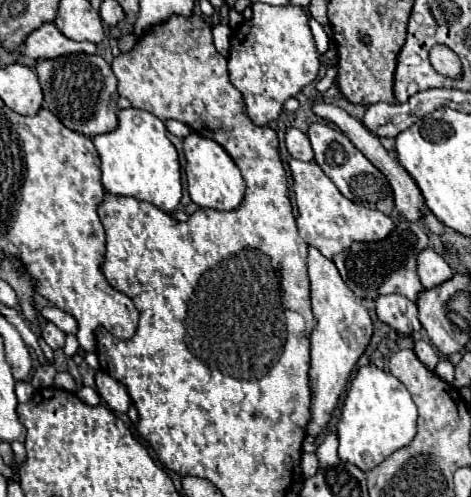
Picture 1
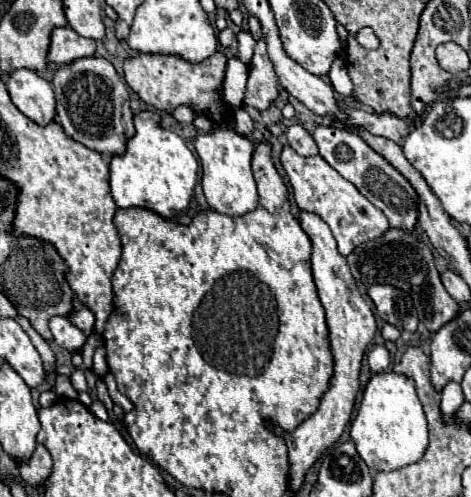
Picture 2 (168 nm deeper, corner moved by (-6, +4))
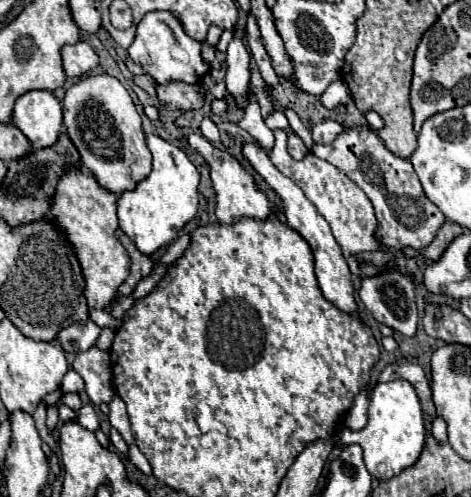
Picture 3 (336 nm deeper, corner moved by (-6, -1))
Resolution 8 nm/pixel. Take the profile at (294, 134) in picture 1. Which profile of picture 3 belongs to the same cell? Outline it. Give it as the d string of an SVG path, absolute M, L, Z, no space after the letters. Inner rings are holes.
M291 133L289 135L289 141L287 141L287 151L289 151L289 155L293 157L293 159L297 159L297 161L301 161L309 151L307 151L307 147L303 145L303 141L295 135L295 133Z

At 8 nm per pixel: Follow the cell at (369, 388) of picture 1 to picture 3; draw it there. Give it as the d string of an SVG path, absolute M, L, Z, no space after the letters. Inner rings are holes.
M405 379L375 385L371 393L367 427L361 431L343 431L337 439L337 447L349 447L353 443L363 447L367 471L381 481L387 481L417 463L425 445L425 425L415 387Z

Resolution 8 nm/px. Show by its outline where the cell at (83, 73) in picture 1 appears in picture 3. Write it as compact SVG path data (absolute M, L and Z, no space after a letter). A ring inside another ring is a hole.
M109 75L83 77L67 89L63 101L63 121L67 133L81 153L83 165L97 183L113 195L135 189L151 173L151 151L145 143L141 117L127 89Z

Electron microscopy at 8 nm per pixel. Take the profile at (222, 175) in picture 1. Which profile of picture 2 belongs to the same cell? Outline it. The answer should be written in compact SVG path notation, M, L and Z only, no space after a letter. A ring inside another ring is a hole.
M211 130L207 134L199 134L193 146L203 168L201 184L209 206L229 216L251 212L257 206L257 186L251 174L251 154L253 154L251 140L237 134L235 130Z

